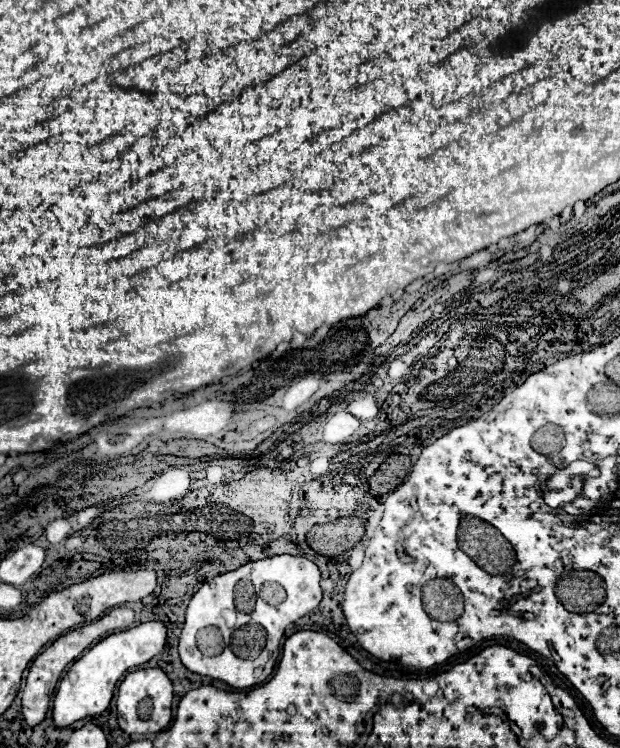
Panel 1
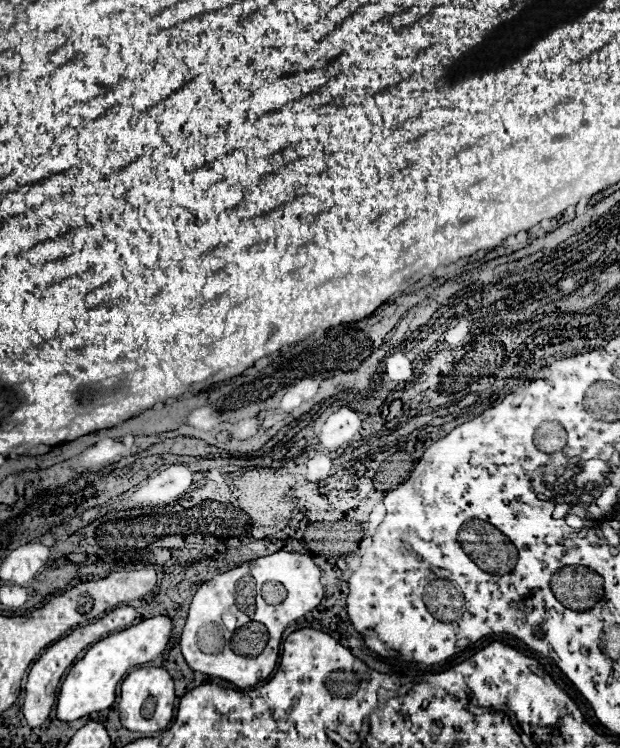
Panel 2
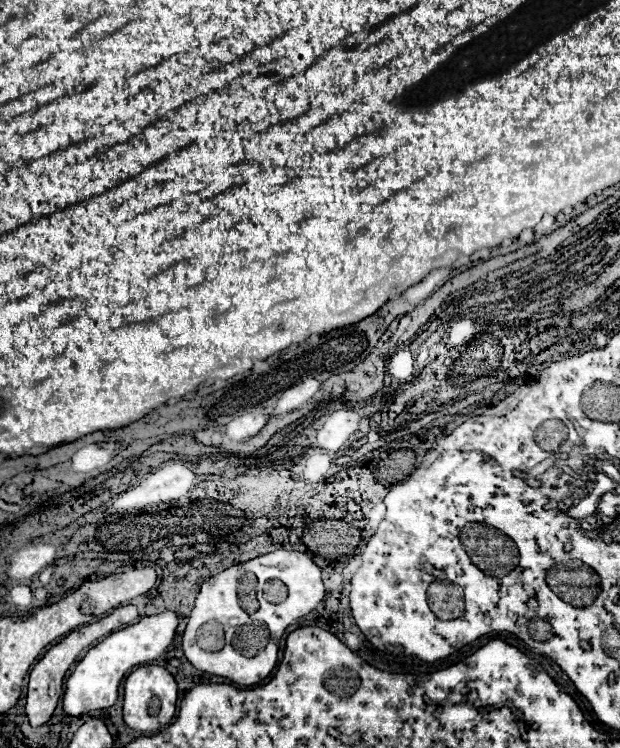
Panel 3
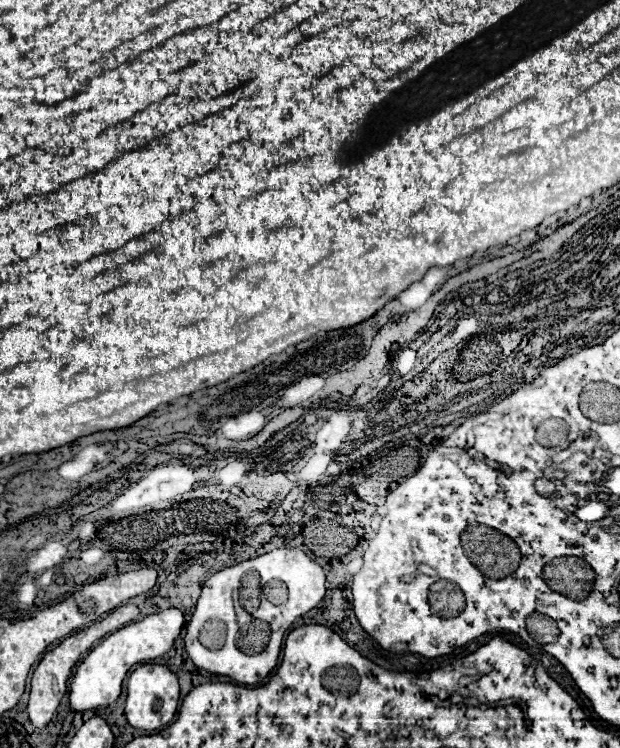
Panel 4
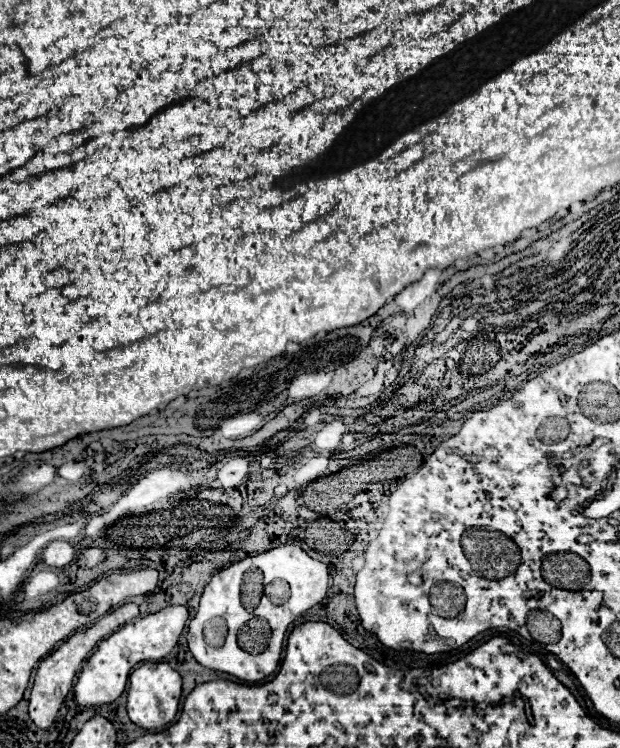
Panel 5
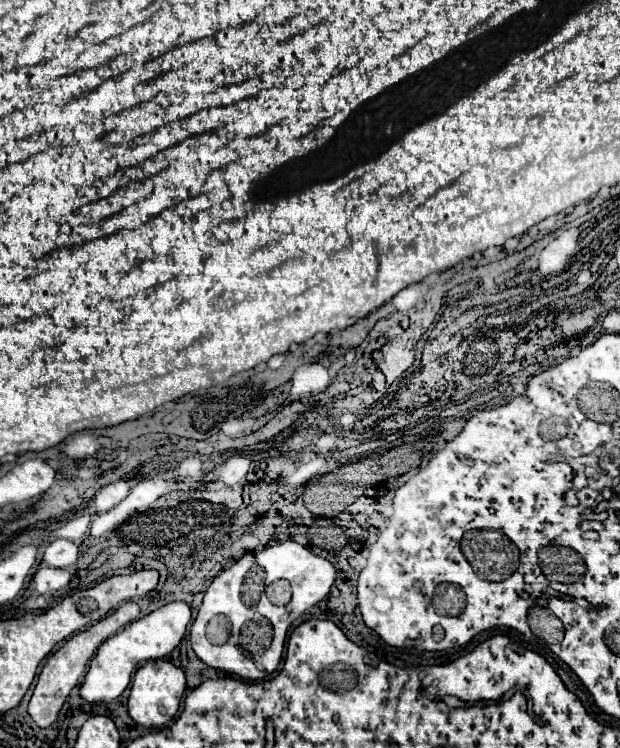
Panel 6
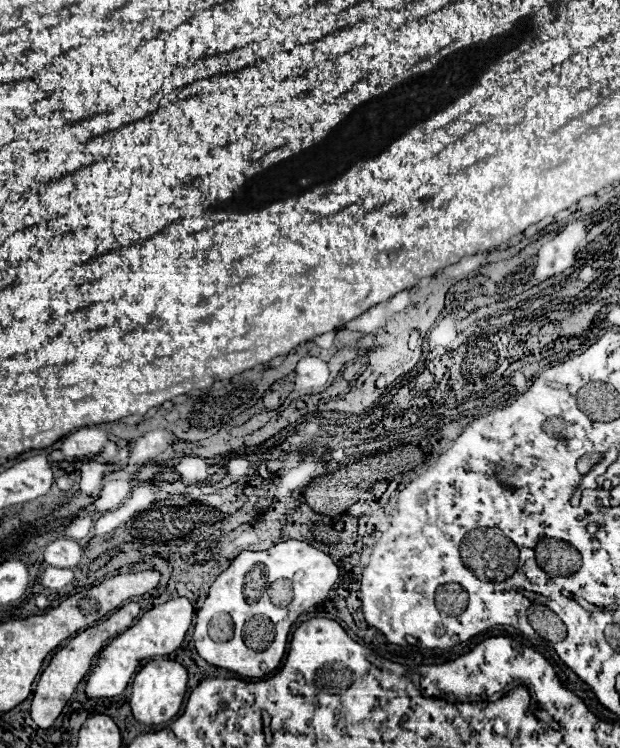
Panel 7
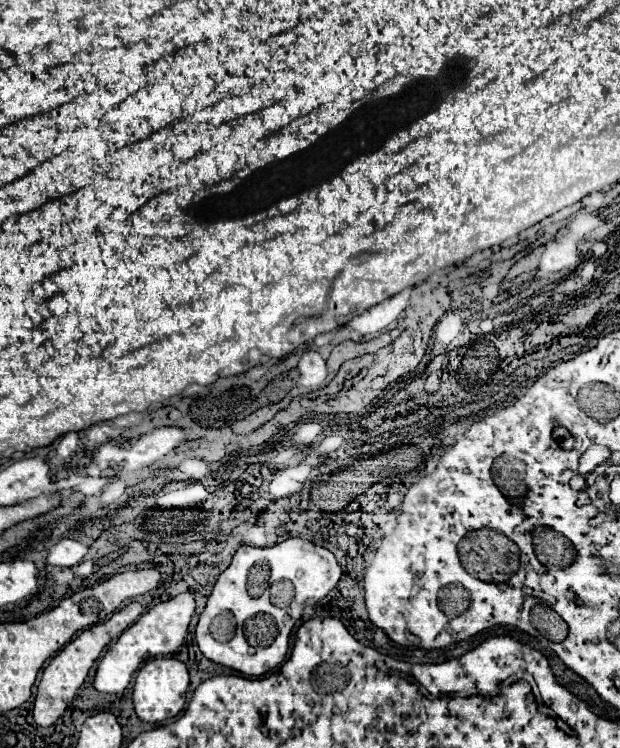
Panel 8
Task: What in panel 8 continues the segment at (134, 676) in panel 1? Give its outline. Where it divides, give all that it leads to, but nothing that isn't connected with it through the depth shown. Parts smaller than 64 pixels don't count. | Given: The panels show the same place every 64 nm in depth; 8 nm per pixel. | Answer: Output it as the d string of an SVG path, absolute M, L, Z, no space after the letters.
M168 658L146 662L134 680L134 692L132 692L134 710L138 718L144 722L162 722L174 718L186 704L186 690L188 690L188 670L184 662Z

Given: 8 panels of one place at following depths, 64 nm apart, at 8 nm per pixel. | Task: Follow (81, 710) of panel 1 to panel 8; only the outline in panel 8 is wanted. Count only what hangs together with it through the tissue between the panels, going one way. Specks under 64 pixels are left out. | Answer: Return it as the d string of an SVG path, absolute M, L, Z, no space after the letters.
M184 592L174 596L168 602L160 602L154 608L150 608L146 614L142 614L142 618L132 624L128 630L124 630L120 634L120 638L108 648L108 652L104 654L104 658L98 662L96 668L96 676L94 676L94 688L100 694L120 694L126 690L132 674L146 662L152 660L156 656L164 656L170 652L176 652L188 632L192 614L194 614L194 594Z

